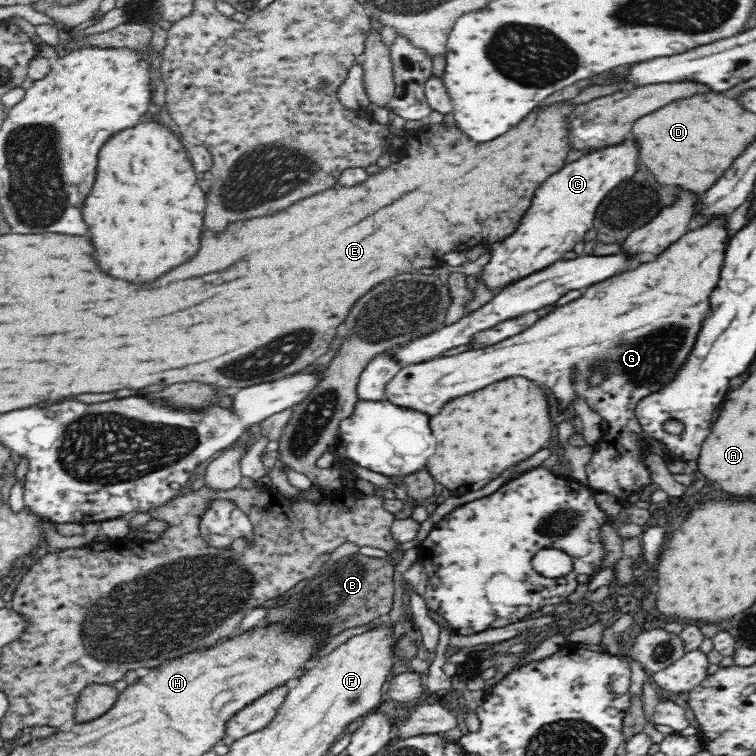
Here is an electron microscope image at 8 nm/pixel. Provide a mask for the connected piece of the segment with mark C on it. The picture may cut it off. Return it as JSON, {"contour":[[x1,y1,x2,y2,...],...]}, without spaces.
{"contour":[[633,139,622,144,602,148,584,154,578,160,562,167,552,178,548,178,532,196,532,204,522,216,518,228,489,244,490,260,476,274,483,287,495,295,506,286,534,274,564,258,566,252,584,238,594,225,596,208,614,187,630,178,637,169,637,148]]}

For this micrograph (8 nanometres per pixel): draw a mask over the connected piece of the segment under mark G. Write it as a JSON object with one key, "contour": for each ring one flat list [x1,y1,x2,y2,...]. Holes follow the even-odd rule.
{"contour":[[714,216,710,220,697,223,691,231,670,244,652,262,640,264,635,269,588,286,581,297,557,306,548,316,540,318,537,324,513,338,504,339,494,346,480,350,466,350,451,357,406,364,385,386,385,398,398,406,434,416,445,402,453,398,473,393,505,378,523,376,542,387,546,386,560,402,568,406,572,406,576,400,584,400,586,406,596,412,601,422,604,422,604,436,595,443,596,450,602,448,600,444,612,444,618,446,620,452,620,448,626,448,622,444,628,444,626,440,630,436,630,454,592,453,586,466,588,486,594,490,610,492,624,503,629,496,640,492,651,482,651,473,644,461,644,456,650,453,647,448,649,436,636,418,637,404,642,398,668,386,678,376,678,370,688,362,696,346,704,325,703,320,710,312,710,296,720,282,720,272,724,267,726,248,730,242,727,228,730,216],[594,372,599,372,603,378,595,385,590,381]]}

